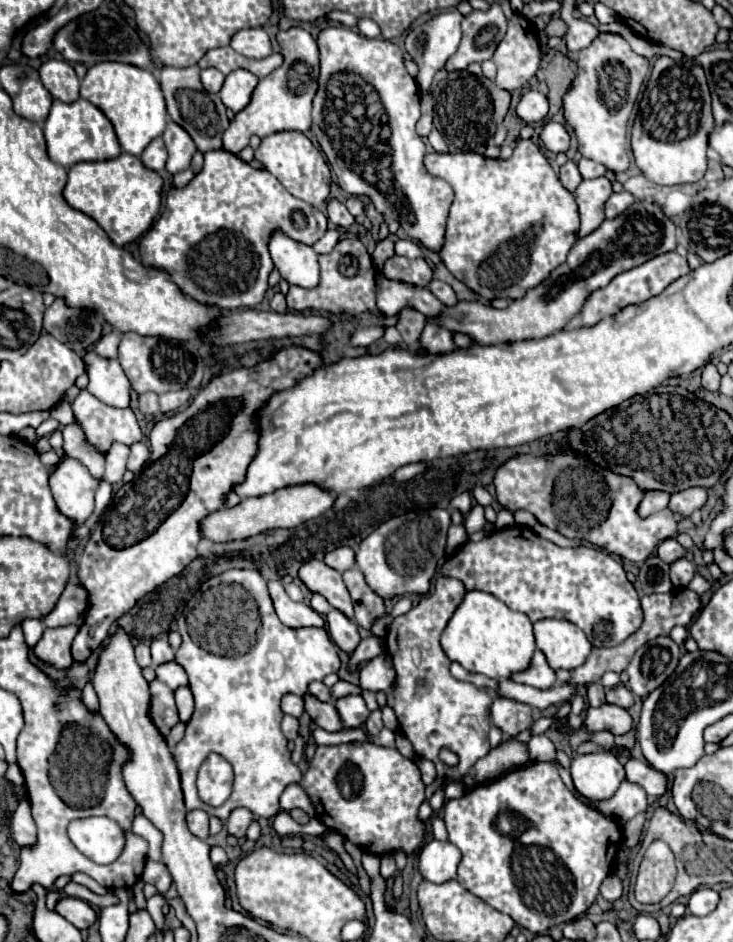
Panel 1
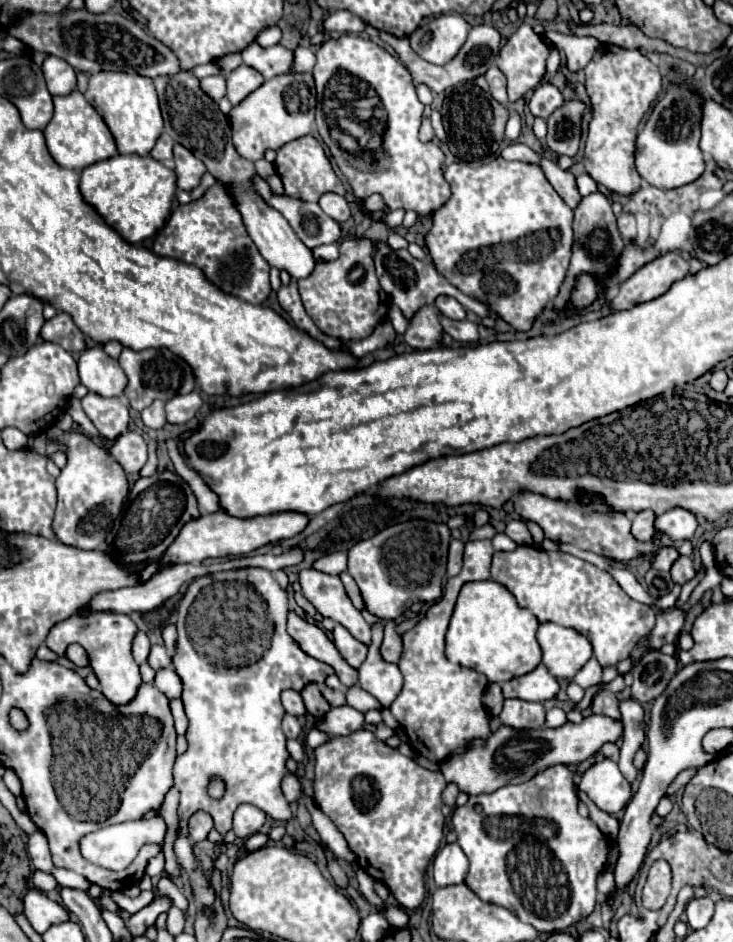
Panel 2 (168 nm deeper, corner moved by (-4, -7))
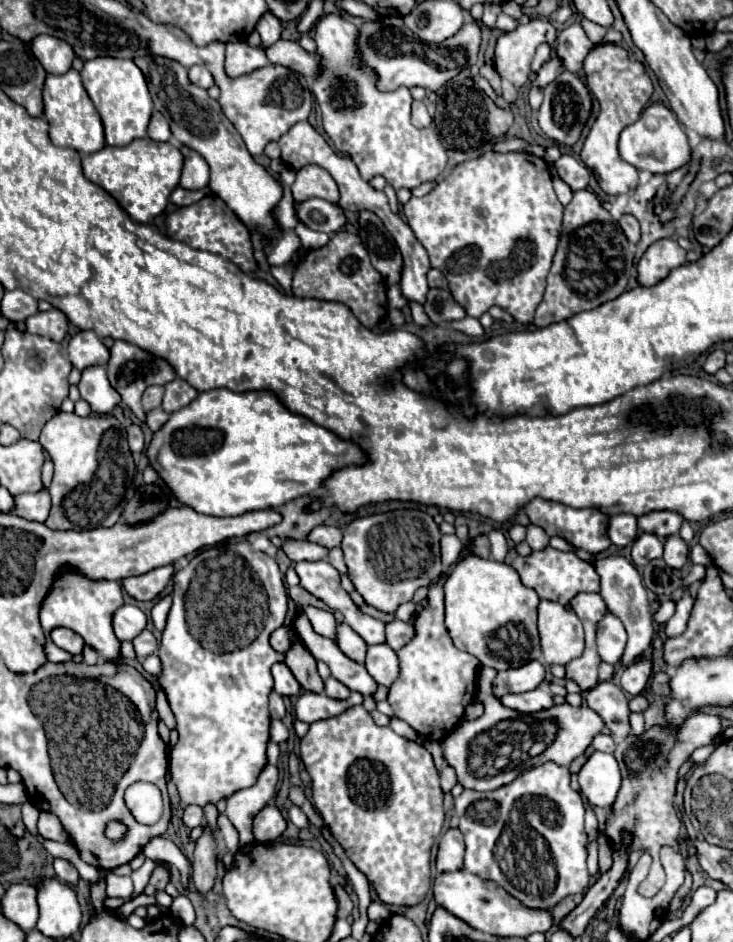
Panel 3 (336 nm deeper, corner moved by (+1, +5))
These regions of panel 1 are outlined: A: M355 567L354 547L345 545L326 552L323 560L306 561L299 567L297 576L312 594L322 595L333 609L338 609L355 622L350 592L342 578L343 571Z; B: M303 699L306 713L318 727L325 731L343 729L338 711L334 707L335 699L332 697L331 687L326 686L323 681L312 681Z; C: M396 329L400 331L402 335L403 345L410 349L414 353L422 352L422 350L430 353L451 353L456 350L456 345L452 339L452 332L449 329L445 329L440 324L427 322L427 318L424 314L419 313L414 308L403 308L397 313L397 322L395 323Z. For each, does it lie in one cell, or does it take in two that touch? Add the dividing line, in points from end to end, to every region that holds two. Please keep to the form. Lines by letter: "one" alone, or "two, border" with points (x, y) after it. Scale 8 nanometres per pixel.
A: two, border (322, 560), (332, 567), (341, 574)
B: two, border (307, 692), (322, 701), (333, 702)
C: two, border (427, 322), (423, 326), (418, 339), (418, 343), (423, 349)

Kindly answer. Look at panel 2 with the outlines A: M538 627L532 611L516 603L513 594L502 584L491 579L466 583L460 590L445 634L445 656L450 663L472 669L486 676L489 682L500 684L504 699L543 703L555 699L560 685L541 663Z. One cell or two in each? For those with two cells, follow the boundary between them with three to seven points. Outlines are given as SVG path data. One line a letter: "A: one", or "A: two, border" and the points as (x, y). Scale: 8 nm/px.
A: two, border (541, 663), (522, 675), (508, 679), (501, 685)

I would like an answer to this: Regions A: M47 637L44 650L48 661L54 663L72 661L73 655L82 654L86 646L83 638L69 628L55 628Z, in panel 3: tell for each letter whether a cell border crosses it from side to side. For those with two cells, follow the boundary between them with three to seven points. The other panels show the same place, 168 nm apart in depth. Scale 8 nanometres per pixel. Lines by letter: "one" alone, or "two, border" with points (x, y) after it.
A: two, border (48, 639), (60, 647), (72, 655)

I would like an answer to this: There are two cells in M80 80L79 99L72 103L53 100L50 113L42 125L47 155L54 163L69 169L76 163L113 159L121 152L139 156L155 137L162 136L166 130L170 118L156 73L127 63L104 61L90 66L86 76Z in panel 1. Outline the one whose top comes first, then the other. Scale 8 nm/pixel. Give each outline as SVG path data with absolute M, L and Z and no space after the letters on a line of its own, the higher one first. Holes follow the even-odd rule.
M104 61L90 66L86 76L80 80L79 98L96 105L110 120L121 152L139 156L155 137L162 136L166 130L170 118L156 73L127 63Z
M79 98L72 103L53 100L50 113L42 126L48 157L68 169L76 163L113 159L121 153L114 126L106 115L87 99Z

